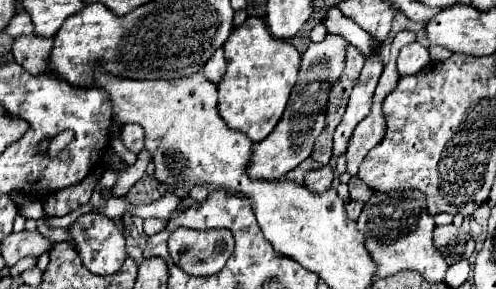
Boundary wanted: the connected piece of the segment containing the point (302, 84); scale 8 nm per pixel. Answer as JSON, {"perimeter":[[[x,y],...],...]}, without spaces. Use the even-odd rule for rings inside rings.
{"perimeter":[[[327,34],[321,42],[309,44],[301,58],[301,70],[297,76],[297,84],[289,96],[287,108],[283,112],[283,118],[275,126],[275,132],[267,136],[267,140],[255,144],[255,152],[249,164],[249,176],[255,180],[281,180],[289,170],[299,166],[313,150],[315,138],[325,128],[325,108],[327,108],[327,96],[343,74],[345,56],[347,56],[349,42],[343,36]]]}

